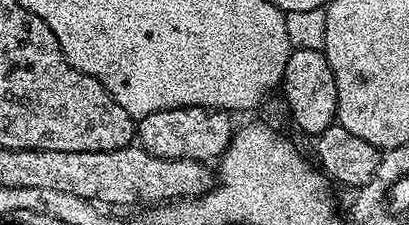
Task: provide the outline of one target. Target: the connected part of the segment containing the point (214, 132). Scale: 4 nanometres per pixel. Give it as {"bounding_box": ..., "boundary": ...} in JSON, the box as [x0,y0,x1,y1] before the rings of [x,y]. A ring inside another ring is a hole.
{"bounding_box":[134,108,233,161],"boundary":[[[171,108],[139,117],[134,124],[134,136],[139,147],[145,148],[154,158],[171,160],[219,161],[232,140],[233,117],[218,108]]]}

